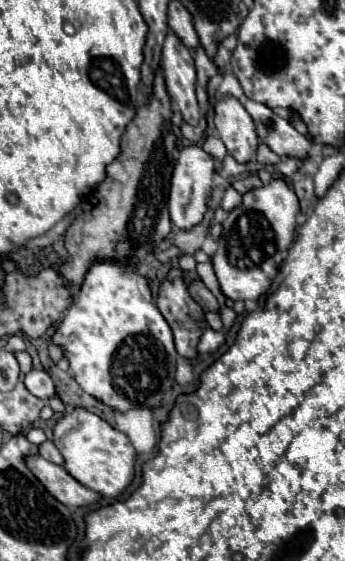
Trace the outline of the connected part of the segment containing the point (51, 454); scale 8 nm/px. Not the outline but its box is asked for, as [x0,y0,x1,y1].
[39,441,65,465]

